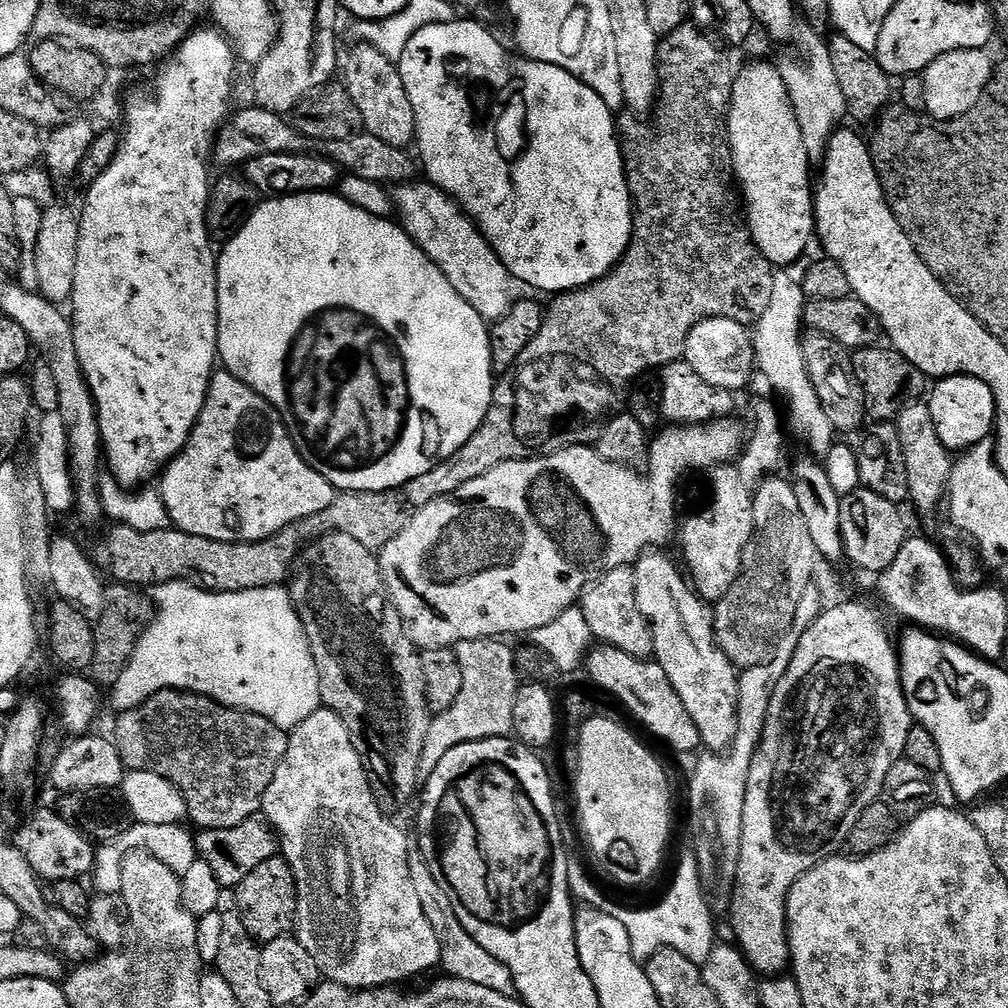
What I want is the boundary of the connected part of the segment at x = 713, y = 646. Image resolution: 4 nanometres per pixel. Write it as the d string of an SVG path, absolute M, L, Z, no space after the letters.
M649 550L636 561L636 602L652 625L654 659L666 670L670 686L678 690L694 726L698 726L700 743L709 753L724 754L738 734L738 669L726 658L716 643L716 629L710 608L701 600L695 587L680 577L676 564L660 550Z

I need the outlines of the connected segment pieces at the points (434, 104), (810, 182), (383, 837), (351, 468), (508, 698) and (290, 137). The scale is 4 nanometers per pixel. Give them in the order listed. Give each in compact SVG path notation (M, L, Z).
M457 18L449 24L435 24L418 30L418 34L414 34L410 42L406 42L406 54L402 54L398 65L414 108L415 143L420 144L418 160L423 174L425 172L428 175L425 177L431 183L448 193L472 217L486 242L490 242L490 246L512 275L513 281L520 283L521 280L540 292L559 294L585 288L616 267L632 240L632 195L628 193L628 179L624 177L624 155L620 153L617 121L612 121L613 109L608 108L606 102L602 102L602 98L598 98L598 94L590 90L590 86L558 66L525 60L519 54L511 56L476 18Z
M775 63L752 64L741 72L739 69L733 79L728 146L732 149L732 171L738 188L740 184L746 223L758 250L774 266L788 266L784 264L802 259L816 230L814 172L812 176L788 87Z
M321 710L310 714L306 722L291 729L288 737L288 749L283 762L276 768L274 782L270 782L270 790L264 795L262 815L271 824L278 837L278 848L284 860L288 863L296 883L296 923L294 925L294 938L314 958L321 977L325 981L340 984L344 988L363 990L366 988L383 988L385 986L400 986L403 980L412 980L423 972L434 969L440 962L440 939L430 926L426 914L422 914L422 902L418 902L418 893L414 891L412 881L412 866L408 856L408 840L404 832L395 824L395 819L389 818L378 806L368 781L368 772L364 768L358 750L354 750L350 734L337 712Z
M331 191L301 192L298 196L265 199L254 210L250 222L246 222L246 226L242 226L242 230L233 240L229 240L227 244L223 245L216 261L216 281L218 282L219 363L223 365L227 372L234 374L242 382L246 382L246 386L250 386L255 392L262 394L262 398L266 398L266 402L270 402L270 406L274 406L278 410L278 414L284 419L288 433L292 435L294 446L300 452L302 459L311 468L318 470L318 474L322 474L322 478L326 478L326 482L330 482L335 486L337 493L385 492L391 488L402 486L406 482L426 474L426 470L434 470L434 466L438 466L443 460L448 460L474 435L478 430L478 426L482 426L482 422L490 410L492 389L494 387L490 338L488 337L489 325L480 317L478 310L474 310L474 306L470 306L470 302L466 302L466 298L462 298L462 294L458 294L458 290L454 290L454 286L450 286L450 282L446 282L446 274L442 274L442 270L438 270L438 266L434 266L434 262L430 262L428 255L413 242L410 234L405 232L395 219L374 218L370 214L366 214L366 210L358 210L358 206L350 206L350 202L346 202L340 195L333 194Z
M500 638L464 640L454 651L458 666L462 666L462 690L458 702L448 712L433 715L430 730L426 730L426 743L422 745L420 774L426 778L434 774L438 762L454 750L454 746L468 744L472 740L489 740L495 736L513 735L512 711L518 687L516 653Z
M251 106L252 108L244 108L240 112L236 111L225 121L224 127L220 129L219 135L216 137L216 143L213 145L213 161L216 161L222 166L228 166L227 169L234 166L247 164L254 158L261 157L267 154L280 154L280 153L298 153L300 155L314 151L317 155L324 156L328 160L332 160L336 163L337 167L351 172L351 175L369 179L370 181L378 182L379 184L388 186L399 186L403 183L409 183L413 181L418 174L418 164L415 157L408 154L405 149L394 147L387 142L383 142L372 136L367 132L355 135L350 139L330 139L330 140L318 140L312 141L308 136L302 135L293 127L291 121L288 121L283 115L276 112L266 111L265 108L259 106Z

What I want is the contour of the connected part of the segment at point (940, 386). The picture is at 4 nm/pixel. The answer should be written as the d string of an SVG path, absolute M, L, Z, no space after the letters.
M945 376L935 381L926 403L938 429L938 438L953 454L963 454L978 442L989 439L996 427L996 403L990 386L973 376Z

